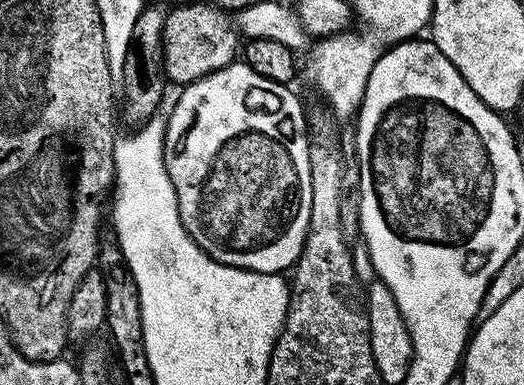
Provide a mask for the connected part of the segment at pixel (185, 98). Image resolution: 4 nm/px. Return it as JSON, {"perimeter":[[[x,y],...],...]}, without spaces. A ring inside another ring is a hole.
{"perimeter":[[[236,62],[201,78],[197,82],[186,85],[183,92],[175,100],[171,113],[165,116],[163,134],[163,165],[175,187],[179,217],[185,230],[195,239],[195,245],[217,262],[228,264],[234,268],[244,268],[250,272],[286,273],[294,269],[299,255],[303,253],[303,243],[307,237],[309,226],[309,206],[313,206],[313,186],[309,170],[309,116],[303,113],[303,104],[291,93],[286,84],[269,82],[269,78],[261,78],[257,70],[253,70],[245,62]]]}

